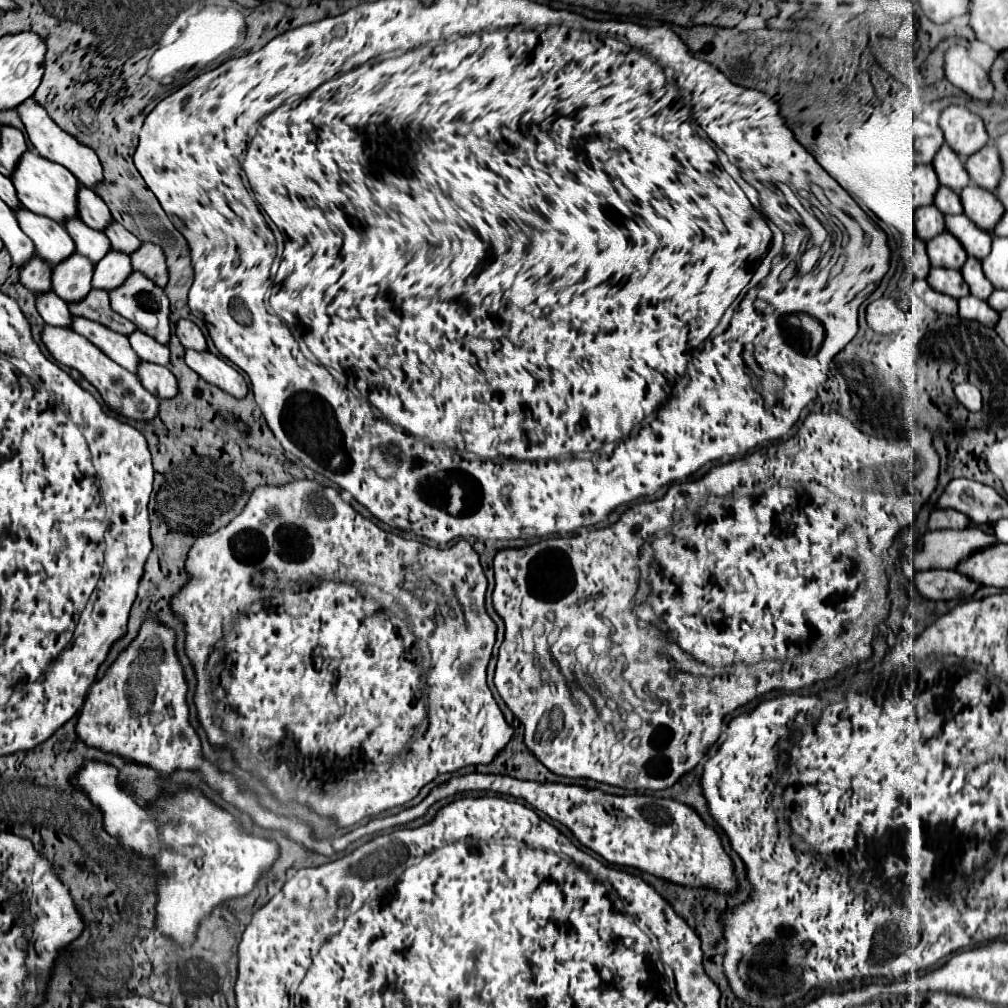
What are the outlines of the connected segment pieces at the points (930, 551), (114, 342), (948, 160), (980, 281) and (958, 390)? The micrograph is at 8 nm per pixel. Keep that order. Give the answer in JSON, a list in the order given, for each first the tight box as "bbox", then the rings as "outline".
[{"bbox":[899,527,997,581],"outline":[[[965,527],[959,531],[925,533],[921,543],[923,543],[923,547],[915,555],[913,565],[905,557],[901,557],[901,561],[899,561],[901,575],[909,581],[915,575],[915,569],[917,571],[955,569],[955,565],[959,565],[959,561],[963,561],[963,557],[967,557],[967,553],[971,555],[971,551],[975,551],[975,549],[993,545],[993,543],[997,543],[997,539],[993,535],[985,535],[983,531],[979,531],[975,527]]]},{"bbox":[71,317,139,373],"outline":[[[73,317],[71,329],[87,337],[93,345],[97,345],[109,359],[125,367],[127,371],[135,373],[139,357],[131,349],[129,339],[123,337],[121,333],[115,333],[113,329],[107,329],[105,325],[99,325],[97,321],[85,321],[85,317]]]},{"bbox":[933,143,969,193],"outline":[[[943,143],[941,149],[937,151],[933,159],[933,167],[939,177],[939,183],[951,187],[955,193],[959,193],[969,183],[969,175],[963,167],[963,161],[957,157],[957,153],[947,143]]]},{"bbox":[961,257,993,301],"outline":[[[967,257],[961,273],[963,273],[965,283],[969,285],[971,295],[987,301],[987,297],[989,297],[991,291],[993,291],[993,285],[991,285],[991,283],[987,281],[987,277],[983,275],[983,271],[981,271],[981,261],[975,259],[975,257]]]},{"bbox":[955,383,981,411],"outline":[[[959,383],[959,385],[955,385],[955,395],[957,395],[959,403],[963,403],[969,411],[979,411],[981,409],[981,393],[975,385]]]}]

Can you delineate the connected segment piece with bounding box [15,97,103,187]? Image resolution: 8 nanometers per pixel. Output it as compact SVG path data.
M29 97L27 101L23 101L23 105L19 105L15 111L19 113L19 117L21 117L21 121L23 121L25 129L27 129L29 141L33 143L33 147L37 149L39 155L43 155L43 157L47 157L49 161L55 161L55 163L67 167L67 169L69 169L83 185L87 185L87 187L93 187L93 185L97 185L97 183L103 179L103 171L101 171L101 163L99 163L97 155L95 155L89 147L77 143L69 133L63 133L63 131L51 121L51 117L47 115L47 111L45 111L33 97Z

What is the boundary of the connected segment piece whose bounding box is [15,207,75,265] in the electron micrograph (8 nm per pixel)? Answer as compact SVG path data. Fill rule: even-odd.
M23 207L15 209L15 219L19 221L19 227L23 229L23 233L31 237L35 245L35 253L43 261L55 265L67 259L75 251L73 239L57 221L51 221L49 217L39 217L37 213L31 213L29 209L23 209Z

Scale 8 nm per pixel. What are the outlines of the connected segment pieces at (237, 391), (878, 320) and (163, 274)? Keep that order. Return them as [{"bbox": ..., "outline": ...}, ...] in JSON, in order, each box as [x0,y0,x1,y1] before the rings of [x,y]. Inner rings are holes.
[{"bbox":[185,349,247,399],"outline":[[[185,349],[185,363],[189,369],[199,373],[205,381],[217,385],[225,393],[239,399],[247,395],[247,381],[243,379],[243,375],[211,351]]]},{"bbox":[867,297,907,335],"outline":[[[889,297],[875,299],[867,305],[867,325],[875,333],[881,333],[881,335],[895,333],[901,329],[905,319],[907,319],[905,311]]]},{"bbox":[129,243,167,287],"outline":[[[143,243],[135,253],[129,255],[131,265],[135,271],[141,271],[145,277],[149,277],[155,285],[165,287],[167,283],[167,267],[165,267],[165,255],[163,251],[153,243]]]}]

